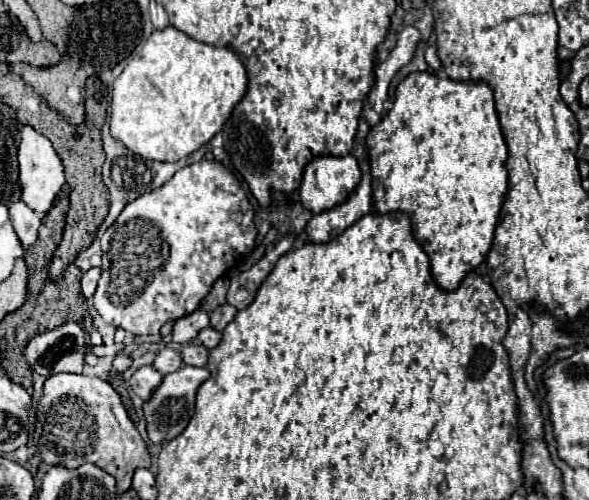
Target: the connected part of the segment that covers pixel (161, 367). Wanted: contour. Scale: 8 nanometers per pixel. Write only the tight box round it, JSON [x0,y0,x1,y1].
[154,347,184,375]

